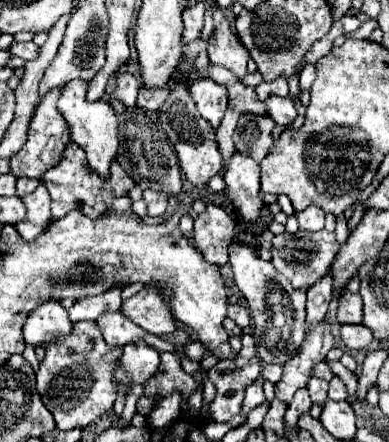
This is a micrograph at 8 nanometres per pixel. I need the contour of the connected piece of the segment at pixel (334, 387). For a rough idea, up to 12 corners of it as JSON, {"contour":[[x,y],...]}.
{"contour":[[338,375],[330,379],[328,399],[346,399],[346,387]]}

